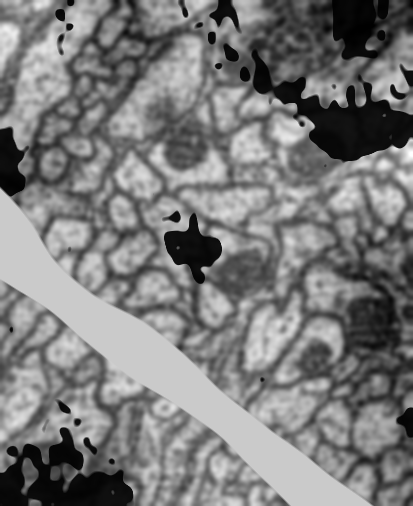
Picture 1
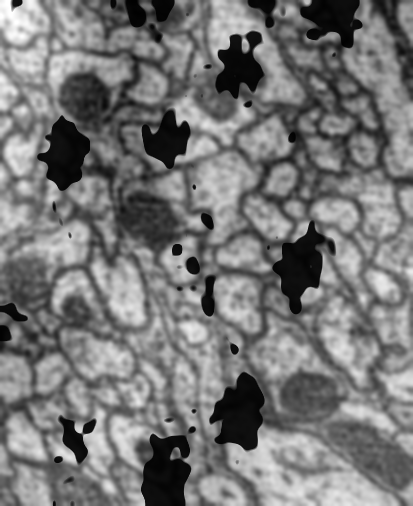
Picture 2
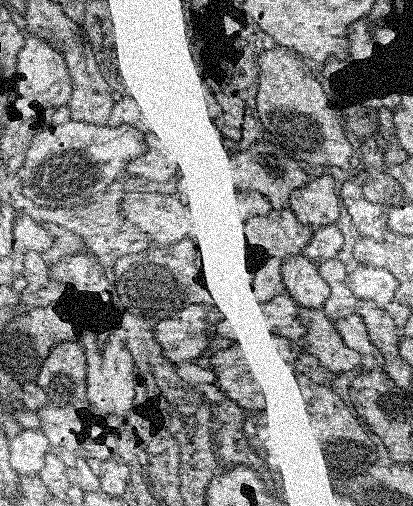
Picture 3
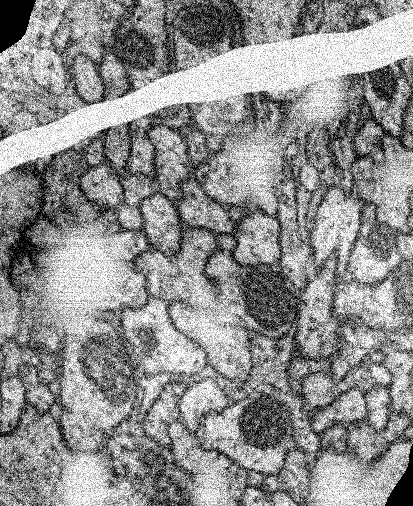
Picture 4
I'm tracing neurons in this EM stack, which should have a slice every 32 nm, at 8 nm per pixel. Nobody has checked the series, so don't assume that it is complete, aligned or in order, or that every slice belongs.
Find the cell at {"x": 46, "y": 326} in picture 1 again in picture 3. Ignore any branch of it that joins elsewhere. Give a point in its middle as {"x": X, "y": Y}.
{"x": 352, "y": 330}

